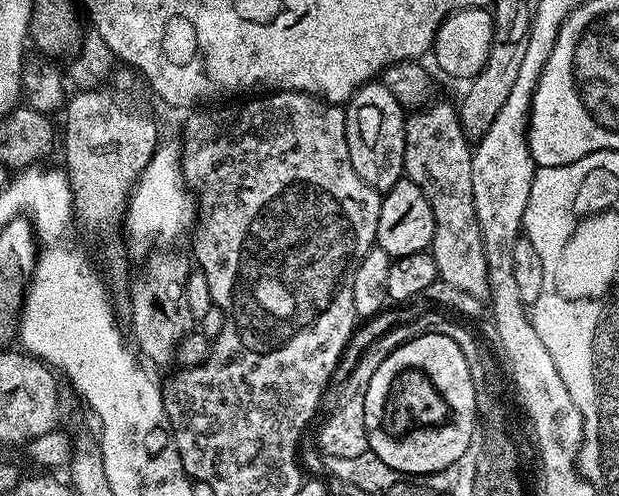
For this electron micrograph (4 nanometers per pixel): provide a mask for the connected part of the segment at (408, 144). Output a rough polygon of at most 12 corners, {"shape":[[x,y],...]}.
{"shape":[[456,105],[406,117],[438,279],[488,295],[472,145]]}

